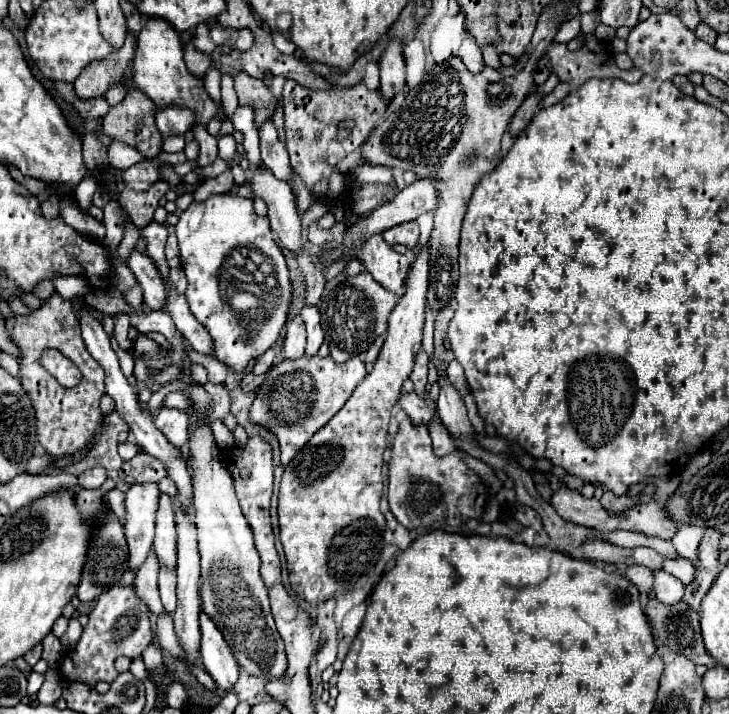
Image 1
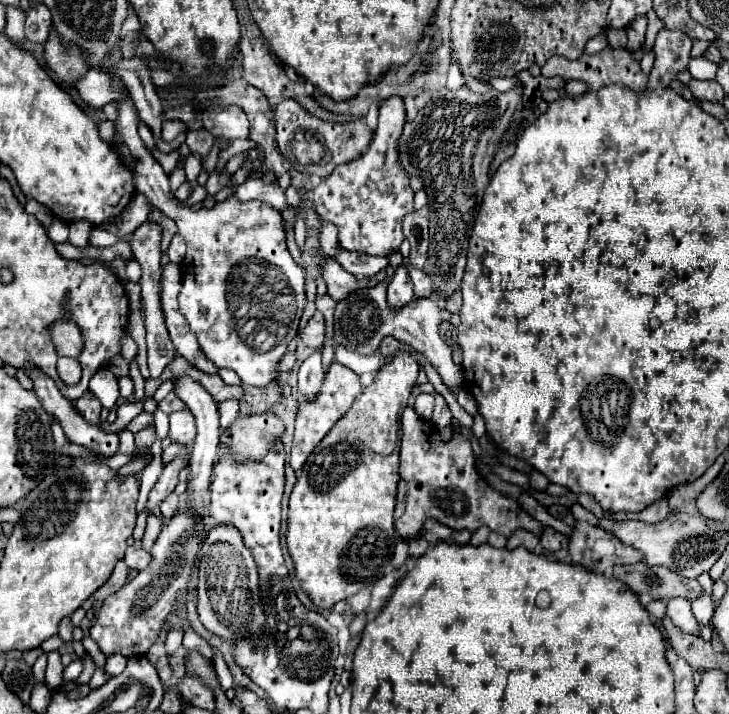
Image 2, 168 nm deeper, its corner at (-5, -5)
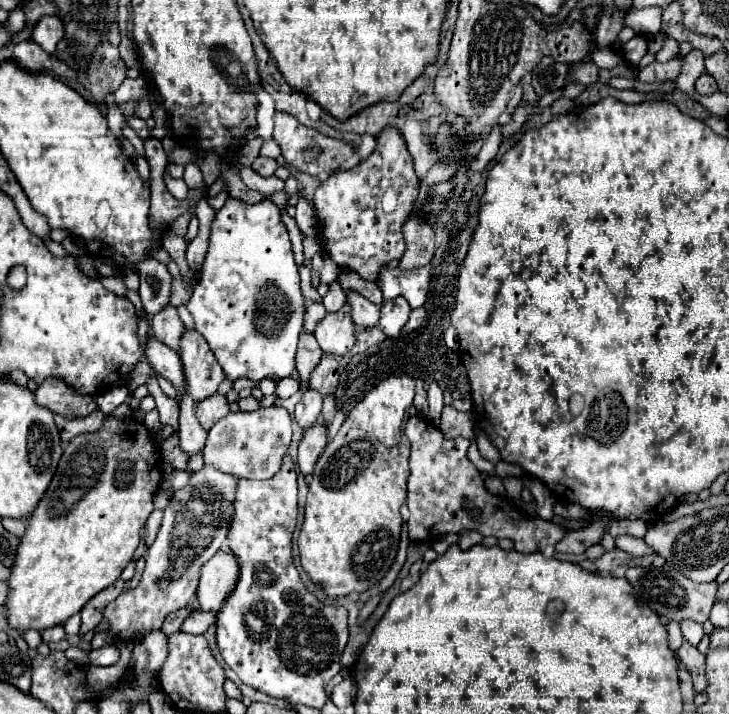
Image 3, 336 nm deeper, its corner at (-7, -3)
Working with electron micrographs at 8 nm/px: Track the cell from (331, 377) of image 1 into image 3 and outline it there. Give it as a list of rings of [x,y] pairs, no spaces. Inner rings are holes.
[[[320,417],[312,427],[302,431],[302,439],[298,445],[298,465],[304,475],[312,473],[314,463],[322,453],[322,449],[326,447],[326,443],[328,443],[328,427]]]

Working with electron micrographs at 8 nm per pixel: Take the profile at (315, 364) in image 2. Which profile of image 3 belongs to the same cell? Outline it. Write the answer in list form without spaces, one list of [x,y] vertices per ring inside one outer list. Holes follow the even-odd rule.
[[[308,389],[304,393],[304,397],[300,399],[300,403],[296,405],[294,415],[296,415],[296,421],[300,423],[300,427],[308,429],[318,419],[320,411],[322,411],[322,393],[316,389]]]

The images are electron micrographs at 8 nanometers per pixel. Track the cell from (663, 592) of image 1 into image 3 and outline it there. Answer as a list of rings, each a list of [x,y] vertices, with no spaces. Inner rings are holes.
[[[684,619],[684,621],[680,623],[680,627],[682,627],[682,633],[684,633],[684,639],[686,639],[686,641],[690,641],[692,645],[698,645],[698,643],[700,643],[700,639],[702,639],[702,635],[704,635],[700,623],[696,623],[696,621],[692,621],[692,619]]]

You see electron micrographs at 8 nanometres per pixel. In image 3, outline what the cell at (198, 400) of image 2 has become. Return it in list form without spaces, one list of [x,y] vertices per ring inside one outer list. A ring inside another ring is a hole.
[[[150,335],[144,353],[146,353],[148,363],[152,365],[152,369],[158,375],[166,377],[180,393],[186,389],[186,375],[184,375],[184,367],[182,367],[182,361],[180,361],[178,351],[162,345],[160,341],[156,341]]]

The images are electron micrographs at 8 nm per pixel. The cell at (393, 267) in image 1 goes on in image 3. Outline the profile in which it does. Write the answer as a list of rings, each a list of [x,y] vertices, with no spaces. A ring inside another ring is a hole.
[[[396,297],[396,299],[384,301],[380,305],[380,321],[378,321],[378,327],[388,337],[396,337],[400,333],[400,329],[406,325],[410,311],[412,311],[412,307],[410,307],[410,303],[404,297]]]

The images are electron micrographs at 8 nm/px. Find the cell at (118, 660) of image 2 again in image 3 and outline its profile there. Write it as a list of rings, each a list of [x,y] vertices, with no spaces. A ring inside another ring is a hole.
[[[104,645],[100,649],[90,651],[90,665],[110,667],[120,661],[120,649],[116,645]]]

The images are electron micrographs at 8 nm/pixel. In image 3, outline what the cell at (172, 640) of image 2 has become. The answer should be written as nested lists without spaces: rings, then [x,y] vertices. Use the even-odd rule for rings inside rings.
[[[194,609],[194,611],[186,617],[186,621],[182,623],[182,631],[184,631],[184,633],[202,635],[202,633],[208,629],[208,625],[212,625],[212,623],[214,623],[214,615],[208,615],[208,613],[202,613],[202,611]]]

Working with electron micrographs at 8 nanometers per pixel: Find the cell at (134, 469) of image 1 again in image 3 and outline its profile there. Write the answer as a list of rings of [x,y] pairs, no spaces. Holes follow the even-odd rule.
[[[282,405],[262,407],[252,413],[236,411],[222,417],[208,433],[204,465],[246,479],[270,479],[282,463],[292,439],[292,419]]]

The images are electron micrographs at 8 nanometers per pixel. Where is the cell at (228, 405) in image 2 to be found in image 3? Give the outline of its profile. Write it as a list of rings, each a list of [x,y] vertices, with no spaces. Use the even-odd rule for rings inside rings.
[[[228,197],[226,205],[216,211],[212,221],[208,251],[202,269],[198,271],[198,283],[186,303],[186,309],[194,317],[196,331],[206,337],[212,353],[226,373],[226,379],[218,388],[221,394],[227,395],[232,381],[238,377],[248,377],[252,381],[264,377],[284,379],[296,371],[294,353],[304,325],[304,307],[298,267],[294,263],[288,229],[280,219],[280,209],[270,199],[250,205],[246,201]]]

